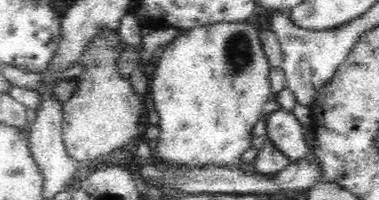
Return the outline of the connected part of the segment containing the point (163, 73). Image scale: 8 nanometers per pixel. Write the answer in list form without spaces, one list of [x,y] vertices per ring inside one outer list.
[[[238,21],[196,27],[187,32],[185,36],[179,36],[166,45],[160,64],[150,72],[150,106],[159,115],[158,135],[151,157],[172,169],[244,168],[242,155],[253,148],[253,129],[262,119],[264,105],[272,94],[271,65],[259,36],[259,28],[246,21]]]

